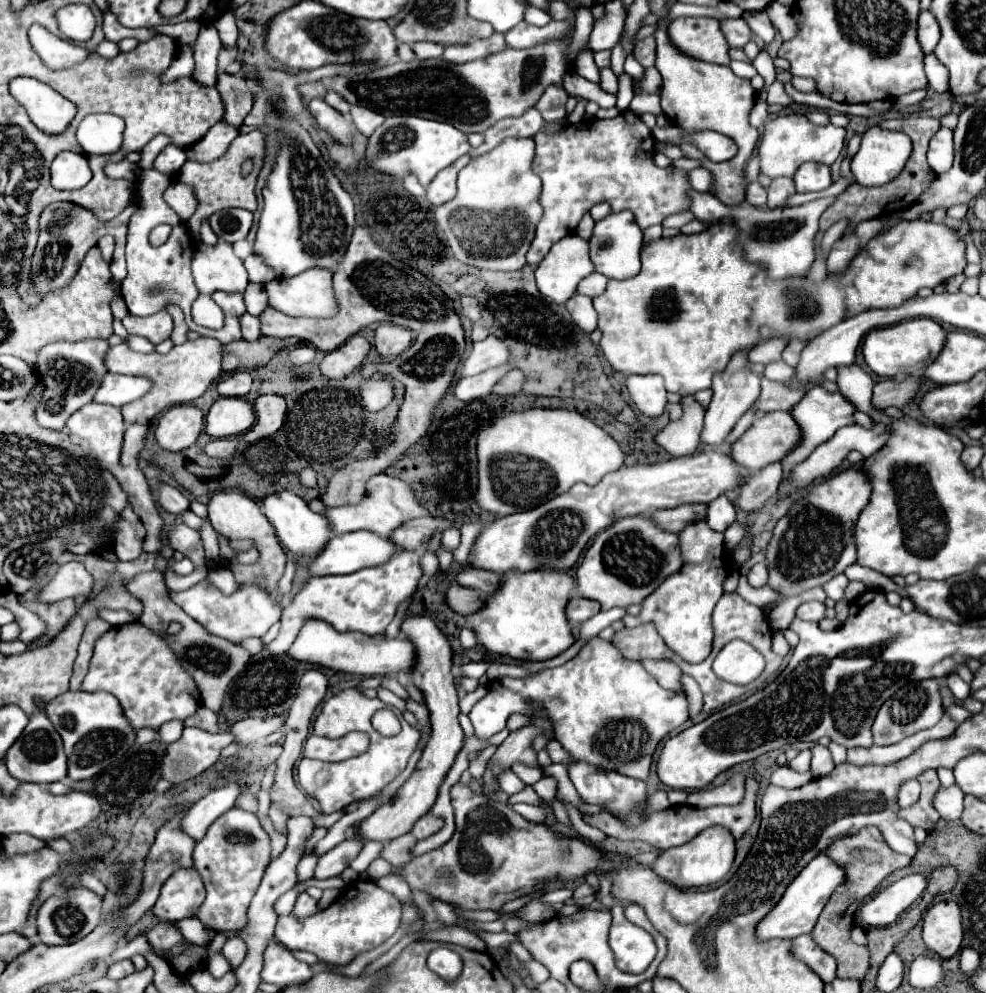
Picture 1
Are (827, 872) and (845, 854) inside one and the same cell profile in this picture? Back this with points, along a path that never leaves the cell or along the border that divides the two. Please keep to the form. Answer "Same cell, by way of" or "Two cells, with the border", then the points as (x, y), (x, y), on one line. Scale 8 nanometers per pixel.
Two cells, with the border (811, 934), (825, 905), (831, 900), (833, 893), (836, 893), (836, 890), (844, 884), (846, 879), (845, 868), (832, 857), (829, 857), (826, 851)

